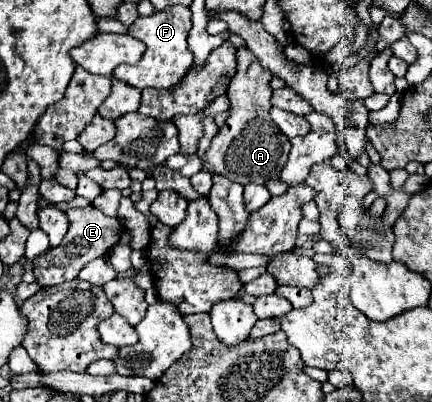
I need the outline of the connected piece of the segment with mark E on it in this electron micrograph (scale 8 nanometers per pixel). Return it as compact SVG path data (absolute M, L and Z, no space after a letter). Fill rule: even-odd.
M87 205L83 209L69 209L67 217L69 217L69 231L61 241L61 245L55 249L49 249L47 253L43 253L39 259L33 261L33 273L41 287L73 281L79 269L83 269L83 265L105 255L117 243L117 237L121 237L123 233L123 225L117 217L109 217L93 205Z

